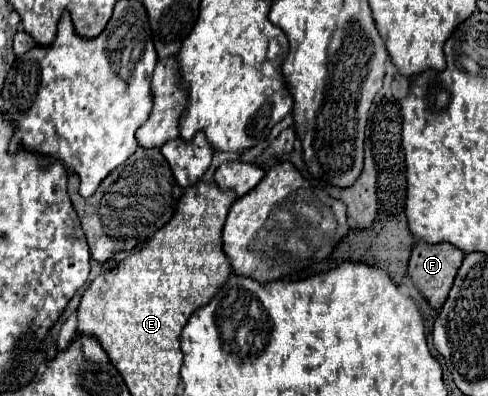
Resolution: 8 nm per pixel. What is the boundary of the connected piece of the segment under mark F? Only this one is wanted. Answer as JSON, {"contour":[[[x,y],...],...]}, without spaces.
{"contour":[[[419,242],[409,260],[409,278],[415,288],[427,298],[431,308],[441,310],[455,274],[463,262],[463,252],[451,244],[425,244]]]}

